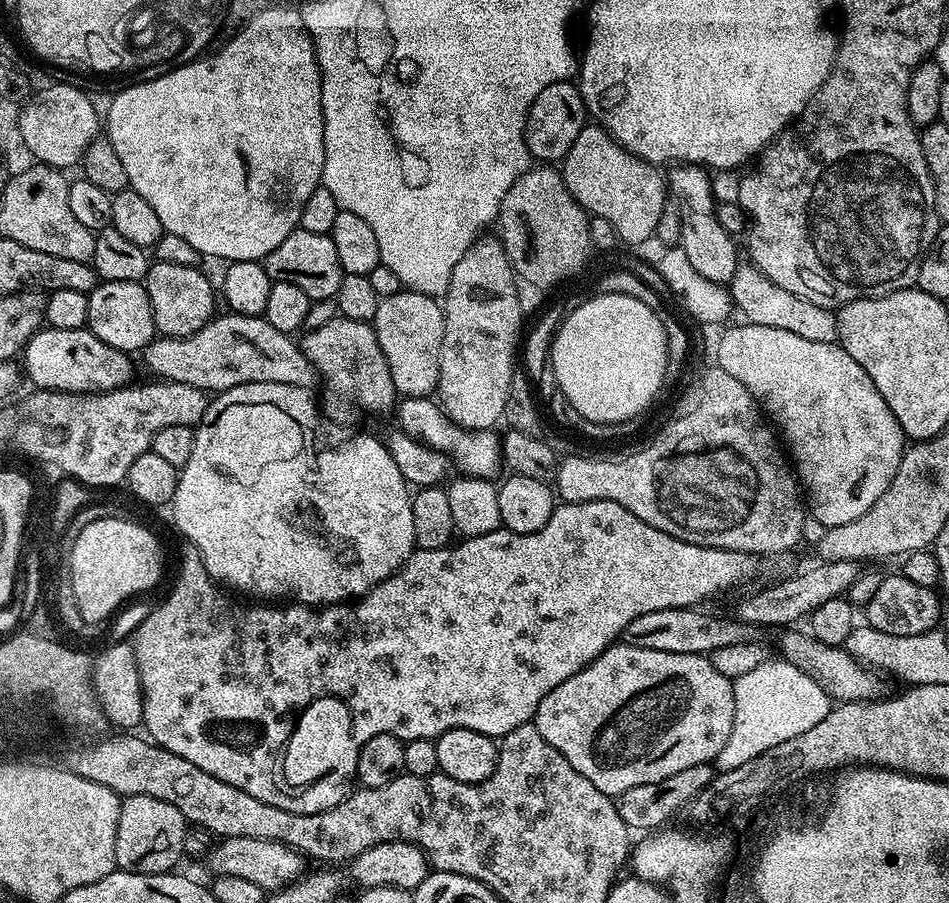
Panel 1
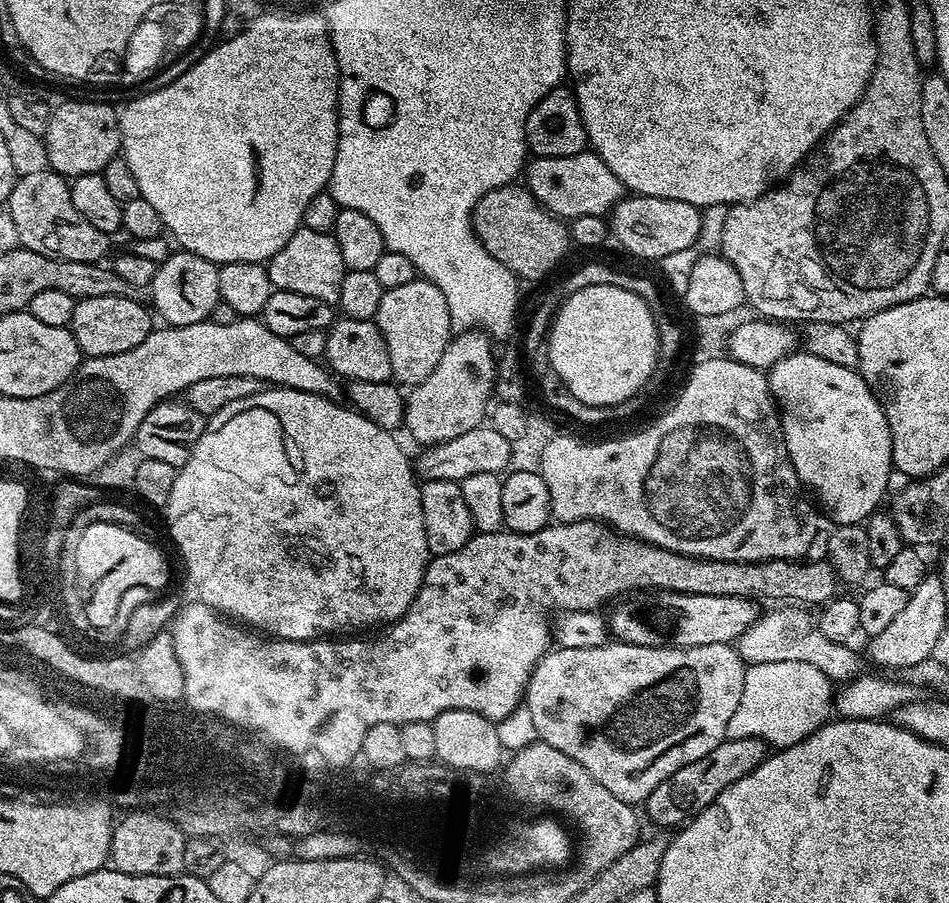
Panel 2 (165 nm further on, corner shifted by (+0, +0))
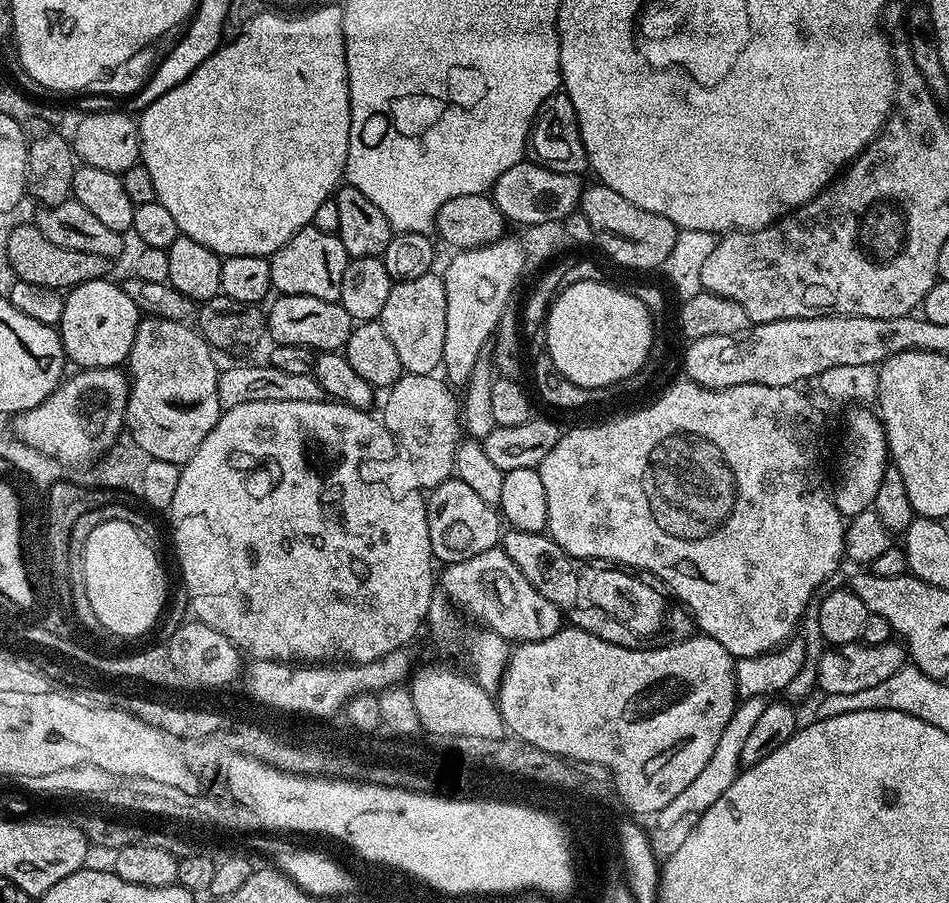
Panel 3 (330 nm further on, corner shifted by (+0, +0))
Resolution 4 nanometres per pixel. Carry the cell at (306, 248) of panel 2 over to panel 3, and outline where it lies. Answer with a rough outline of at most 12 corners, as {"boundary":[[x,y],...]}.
{"boundary":[[303,228],[268,260],[273,289],[337,302],[349,259]]}

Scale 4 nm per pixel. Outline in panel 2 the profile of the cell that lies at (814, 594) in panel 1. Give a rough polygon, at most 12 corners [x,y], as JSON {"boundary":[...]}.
{"boundary":[[641,591],[608,631],[651,648],[735,645],[761,615],[747,596]]}

